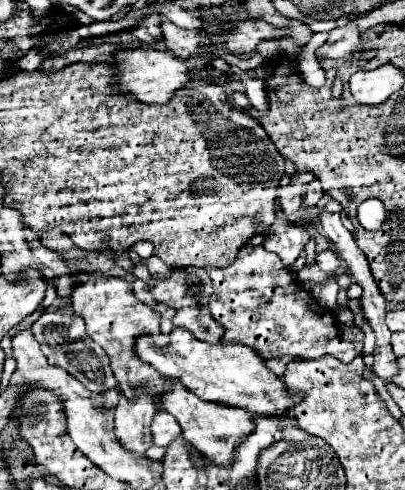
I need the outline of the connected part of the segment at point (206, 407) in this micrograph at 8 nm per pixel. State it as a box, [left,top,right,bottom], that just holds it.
[159,382,253,466]

